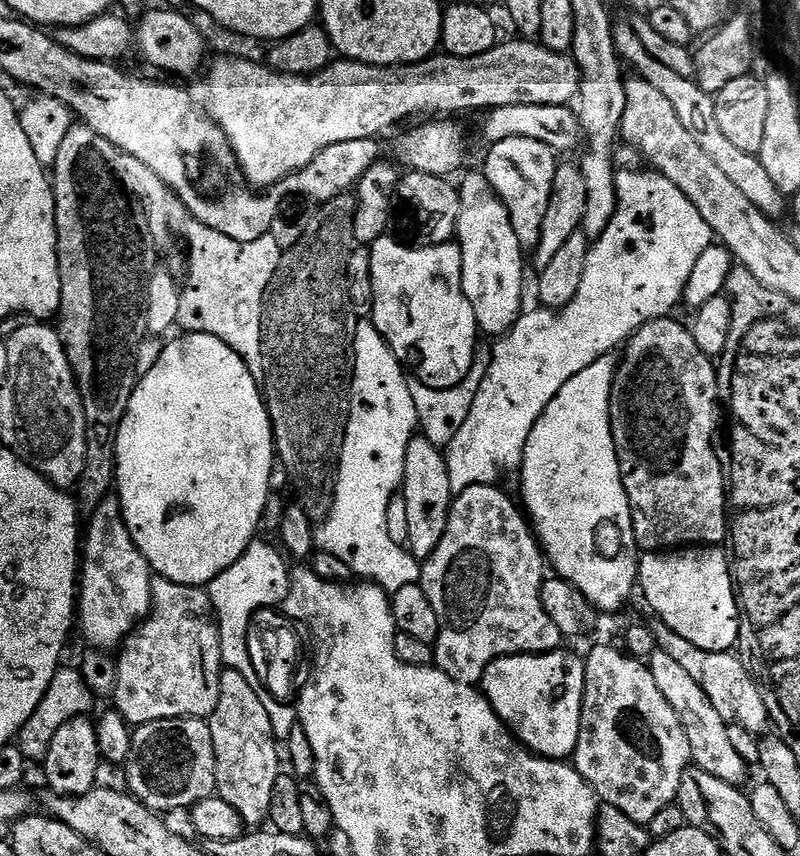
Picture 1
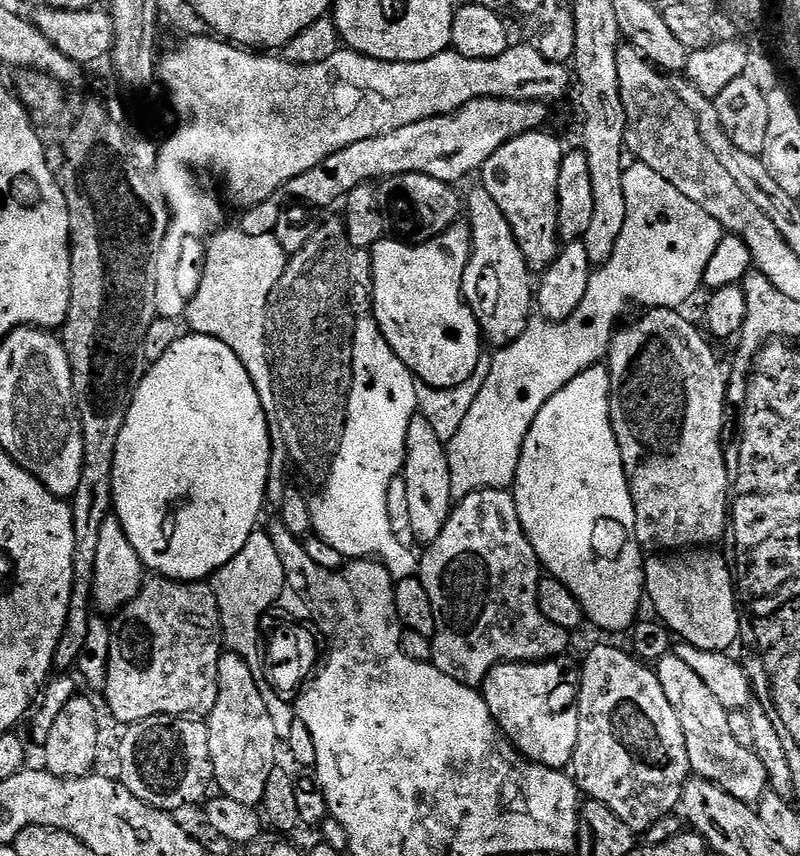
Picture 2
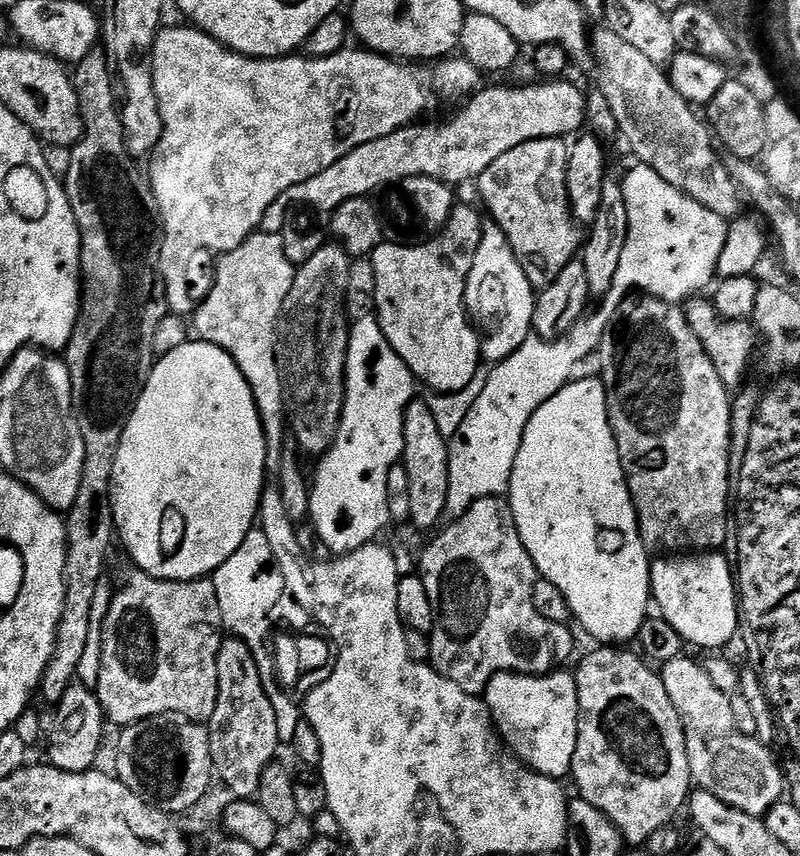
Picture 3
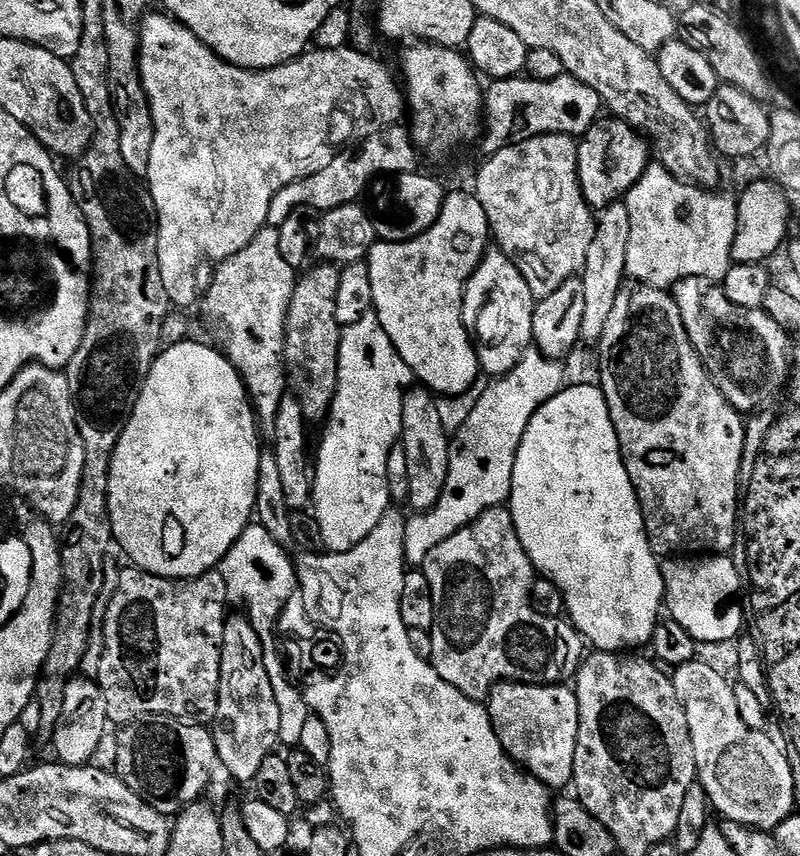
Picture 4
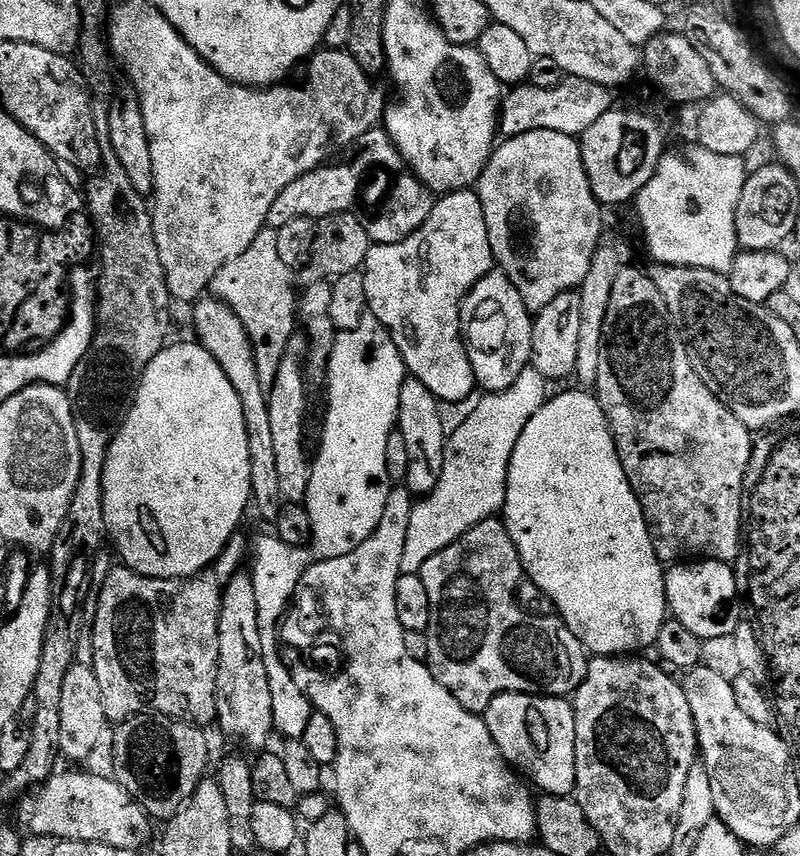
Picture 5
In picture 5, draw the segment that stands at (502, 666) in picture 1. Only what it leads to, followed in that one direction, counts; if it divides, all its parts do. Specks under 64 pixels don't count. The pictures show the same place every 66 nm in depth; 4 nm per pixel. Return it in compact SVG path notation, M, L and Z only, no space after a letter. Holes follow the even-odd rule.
M503 692L482 715L502 758L525 781L536 783L539 791L549 796L575 793L576 709L567 699Z

